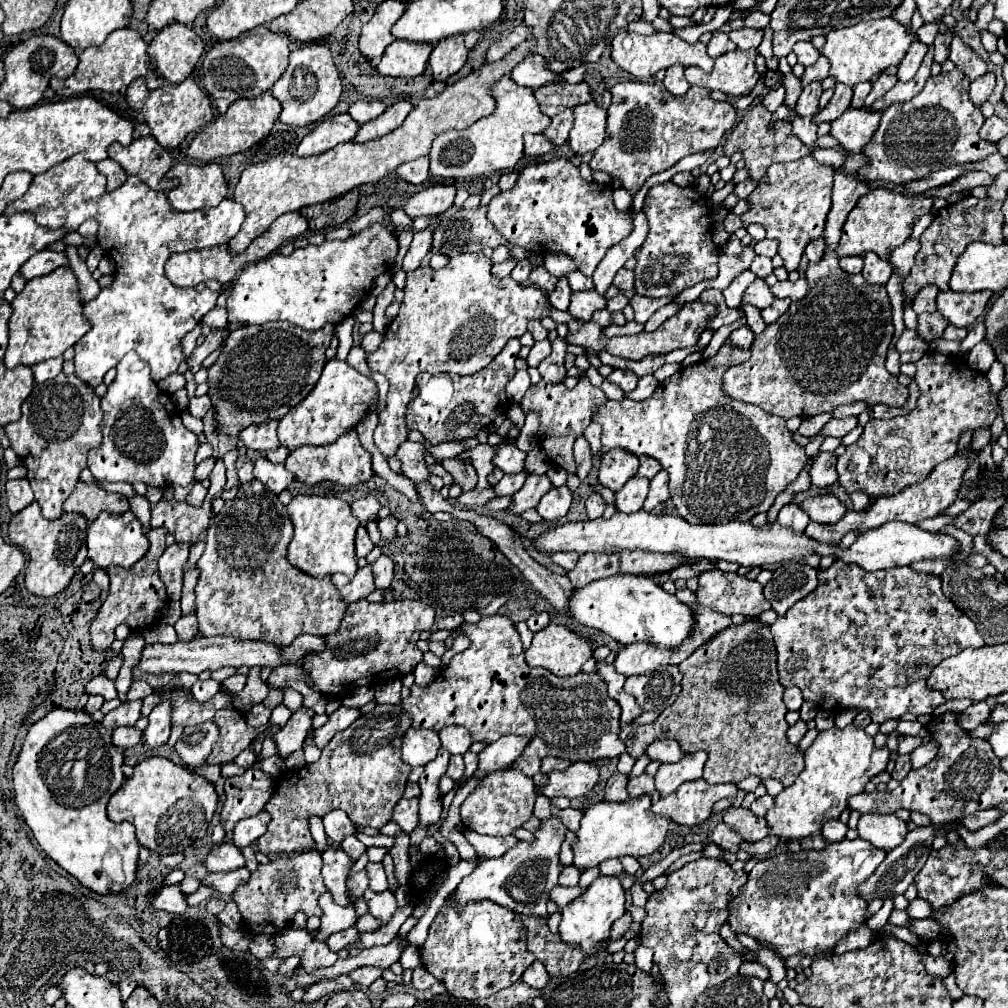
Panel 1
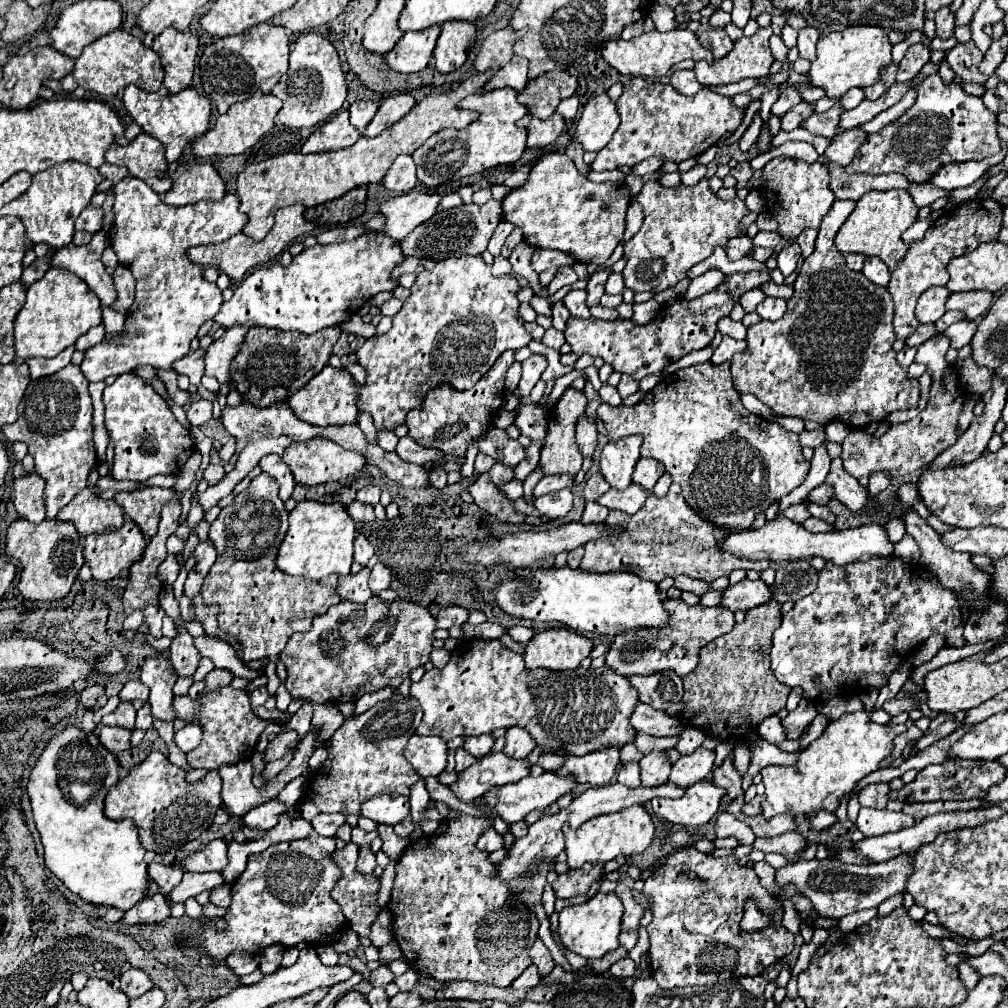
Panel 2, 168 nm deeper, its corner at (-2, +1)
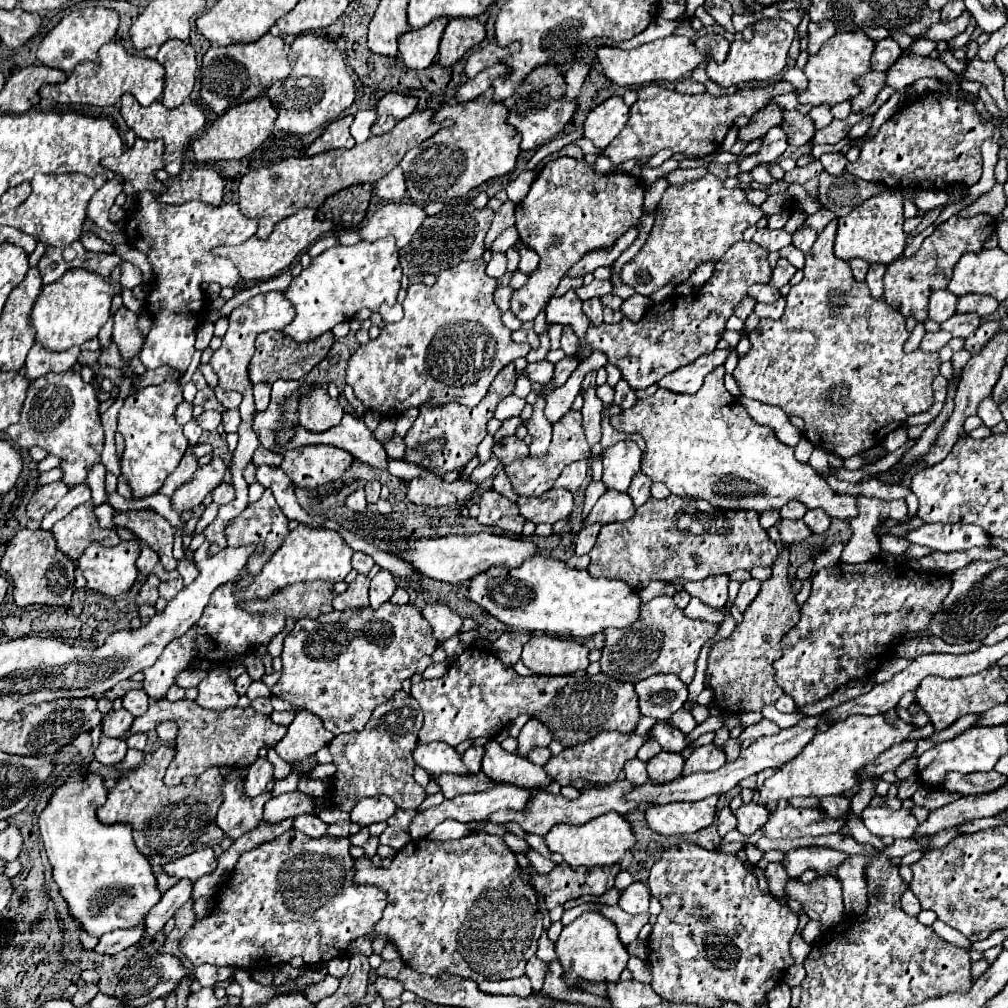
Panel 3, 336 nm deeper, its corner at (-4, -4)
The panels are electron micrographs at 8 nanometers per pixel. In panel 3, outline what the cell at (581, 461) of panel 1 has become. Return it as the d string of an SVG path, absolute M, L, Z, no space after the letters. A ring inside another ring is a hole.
M590 387L582 393L584 397L584 407L582 407L582 415L584 415L584 429L586 429L586 439L590 445L596 445L602 437L600 433L600 417L602 417L602 401L596 397L596 389Z

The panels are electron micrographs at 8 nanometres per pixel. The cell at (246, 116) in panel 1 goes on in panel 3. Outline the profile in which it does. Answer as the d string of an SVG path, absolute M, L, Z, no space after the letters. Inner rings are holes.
M266 95L252 99L244 105L230 107L222 117L218 117L202 137L192 143L192 151L198 161L218 161L218 159L242 159L250 155L272 131L276 121L276 111Z

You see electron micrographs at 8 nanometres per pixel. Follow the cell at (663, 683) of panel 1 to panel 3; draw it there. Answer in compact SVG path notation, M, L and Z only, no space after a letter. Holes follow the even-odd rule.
M652 675L634 685L640 713L658 721L668 719L686 703L686 685L676 675Z

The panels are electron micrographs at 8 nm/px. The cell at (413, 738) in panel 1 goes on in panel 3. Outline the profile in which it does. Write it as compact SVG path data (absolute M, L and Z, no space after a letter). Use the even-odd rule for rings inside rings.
M428 743L428 745L418 745L414 751L414 761L416 765L424 767L430 775L436 773L458 773L458 775L470 775L466 769L462 755L456 753L454 747L448 743Z

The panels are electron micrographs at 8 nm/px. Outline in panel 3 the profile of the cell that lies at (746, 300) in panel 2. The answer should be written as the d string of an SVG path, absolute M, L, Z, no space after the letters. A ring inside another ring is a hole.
M744 297L744 299L742 299L738 305L736 305L734 315L736 315L738 319L746 321L746 319L748 319L748 315L754 311L754 305L756 305L756 301L752 301L750 297Z

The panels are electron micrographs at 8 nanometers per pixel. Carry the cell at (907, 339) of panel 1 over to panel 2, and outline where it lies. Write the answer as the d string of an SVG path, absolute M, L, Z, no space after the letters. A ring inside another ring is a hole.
M992 198L966 200L946 210L920 242L910 244L908 254L904 256L896 272L892 272L892 278L888 284L888 292L894 298L894 332L898 340L906 340L920 326L918 318L914 316L918 296L930 286L946 286L948 262L956 256L972 252L982 242L996 242L1000 228L1002 228L1002 204L1000 202Z

